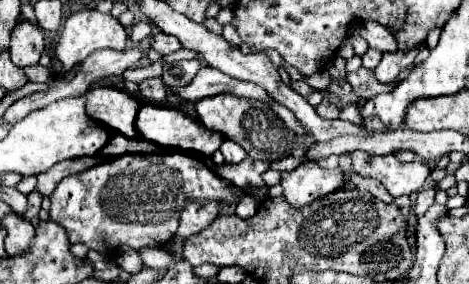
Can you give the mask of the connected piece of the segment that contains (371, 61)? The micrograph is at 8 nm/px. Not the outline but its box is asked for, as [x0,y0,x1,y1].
[362,48,382,70]

